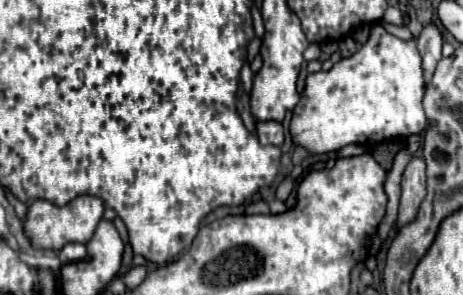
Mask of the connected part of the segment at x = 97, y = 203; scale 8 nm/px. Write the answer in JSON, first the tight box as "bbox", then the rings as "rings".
{"bbox":[24,196,104,252],"rings":[[[80,196],[62,208],[50,204],[48,200],[36,200],[28,206],[24,220],[24,234],[30,238],[32,248],[58,252],[70,242],[86,244],[92,238],[98,222],[102,220],[102,212],[104,212],[104,204],[96,196]]]}

